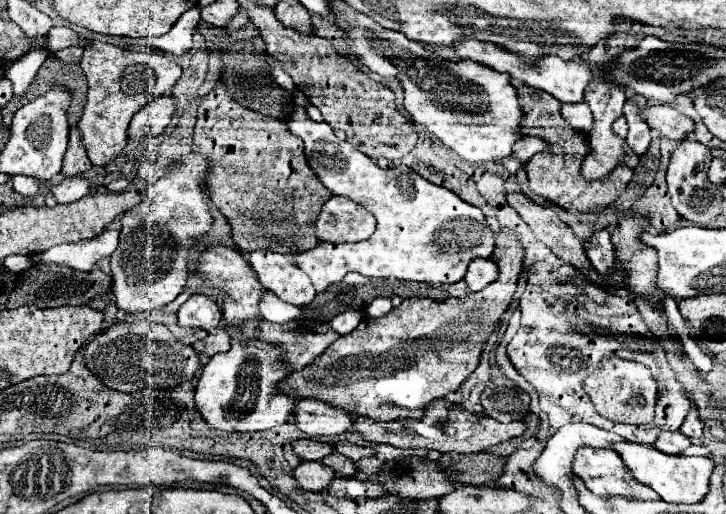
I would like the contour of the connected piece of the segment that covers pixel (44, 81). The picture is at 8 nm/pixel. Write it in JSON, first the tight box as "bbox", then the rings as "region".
{"bbox":[2,59,86,127],"region":[[[46,59],[42,63],[42,67],[38,69],[36,73],[36,79],[32,81],[26,97],[14,97],[6,107],[2,107],[2,123],[4,127],[10,127],[12,123],[12,115],[26,103],[34,101],[36,97],[40,97],[42,93],[48,93],[50,89],[54,87],[66,87],[72,101],[70,101],[70,107],[68,107],[68,123],[70,125],[78,125],[80,117],[82,117],[82,109],[84,109],[84,103],[86,103],[86,77],[80,69],[78,63],[64,63],[64,61],[58,61],[58,59]]]}

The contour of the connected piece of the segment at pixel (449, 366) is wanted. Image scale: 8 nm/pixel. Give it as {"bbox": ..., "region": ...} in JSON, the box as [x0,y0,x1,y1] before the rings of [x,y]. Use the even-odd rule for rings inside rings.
{"bbox":[278,231,524,421],"region":[[[496,231],[496,249],[492,253],[496,265],[498,265],[498,279],[492,281],[486,289],[480,293],[470,293],[462,299],[448,297],[444,301],[424,299],[424,297],[408,297],[402,301],[400,307],[394,307],[390,313],[386,313],[380,319],[364,317],[364,321],[348,335],[342,335],[338,341],[334,341],[320,357],[316,357],[310,365],[306,365],[300,371],[292,371],[282,381],[278,381],[278,391],[290,395],[290,397],[306,397],[306,399],[318,399],[332,407],[344,409],[346,413],[356,413],[362,417],[372,417],[378,421],[394,421],[394,419],[418,419],[422,417],[426,405],[434,399],[442,399],[448,393],[456,391],[480,365],[480,353],[484,343],[488,341],[490,333],[494,331],[500,315],[508,309],[512,295],[516,291],[518,275],[522,273],[522,261],[524,261],[524,247],[518,241],[514,231]],[[434,337],[476,337],[472,341],[464,343],[452,343],[452,341],[438,341]]]}

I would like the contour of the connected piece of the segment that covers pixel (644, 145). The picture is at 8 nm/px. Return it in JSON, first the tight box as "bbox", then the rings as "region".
{"bbox":[624,99,652,157],"region":[[[630,99],[626,101],[626,109],[624,109],[624,117],[628,121],[628,137],[626,137],[626,143],[630,145],[630,149],[634,149],[634,153],[638,157],[642,157],[648,147],[650,147],[650,141],[652,141],[652,133],[650,133],[650,127],[646,125],[646,121],[642,119],[640,115],[640,109],[636,107],[636,103],[632,103]]]}

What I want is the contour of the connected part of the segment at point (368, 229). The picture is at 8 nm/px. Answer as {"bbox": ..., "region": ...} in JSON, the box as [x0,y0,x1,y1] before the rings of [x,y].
{"bbox":[316,197,374,243],"region":[[[330,197],[316,221],[318,239],[328,243],[364,241],[374,229],[374,215],[346,197]]]}

